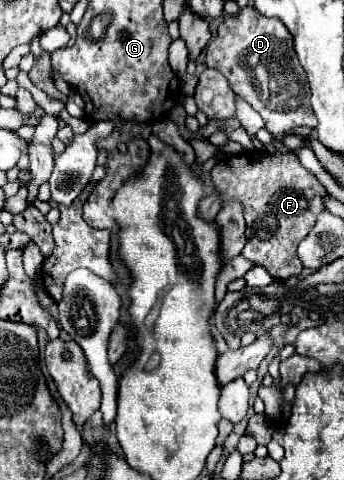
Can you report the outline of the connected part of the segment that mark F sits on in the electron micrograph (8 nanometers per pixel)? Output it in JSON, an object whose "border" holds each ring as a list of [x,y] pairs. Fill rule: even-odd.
{"border":[[[245,151],[241,155],[225,157],[211,169],[215,189],[223,201],[237,197],[245,207],[247,245],[243,257],[261,265],[277,281],[299,275],[303,265],[297,257],[297,245],[313,229],[315,217],[325,209],[321,195],[325,187],[309,173],[295,155],[271,155],[265,151]]]}

